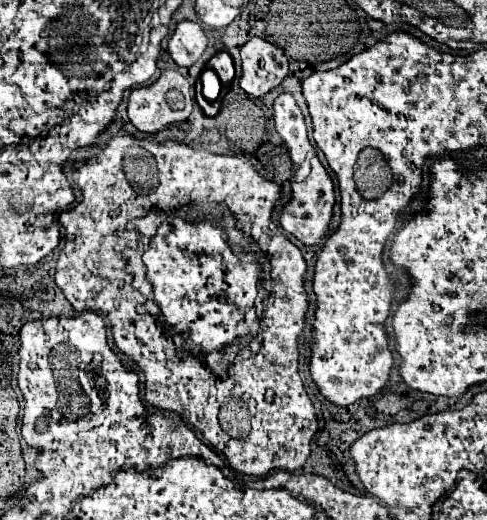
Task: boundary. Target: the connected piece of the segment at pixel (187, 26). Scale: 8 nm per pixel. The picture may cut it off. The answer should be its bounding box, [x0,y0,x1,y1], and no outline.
[167,21,207,67]

